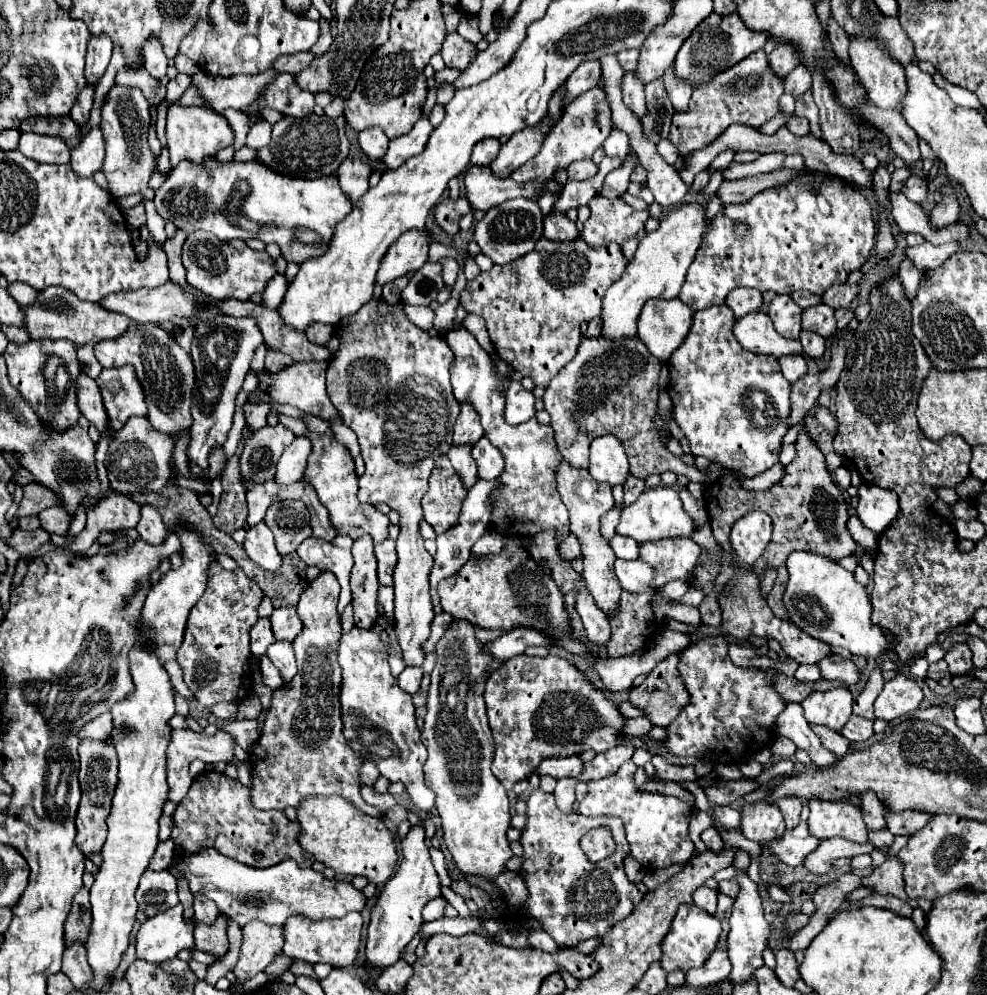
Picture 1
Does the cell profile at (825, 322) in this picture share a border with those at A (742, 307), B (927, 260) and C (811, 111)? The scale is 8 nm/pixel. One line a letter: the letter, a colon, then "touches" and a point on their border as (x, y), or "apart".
A: apart
B: apart
C: apart

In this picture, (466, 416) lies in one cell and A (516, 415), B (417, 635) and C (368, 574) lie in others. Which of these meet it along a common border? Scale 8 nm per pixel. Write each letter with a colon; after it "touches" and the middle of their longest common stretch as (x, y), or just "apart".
A: apart
B: touches (454, 423)
C: apart

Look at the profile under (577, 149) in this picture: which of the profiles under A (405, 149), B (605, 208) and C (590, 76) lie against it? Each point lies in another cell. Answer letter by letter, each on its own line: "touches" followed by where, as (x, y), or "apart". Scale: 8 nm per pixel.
A: apart
B: apart
C: touches (581, 93)

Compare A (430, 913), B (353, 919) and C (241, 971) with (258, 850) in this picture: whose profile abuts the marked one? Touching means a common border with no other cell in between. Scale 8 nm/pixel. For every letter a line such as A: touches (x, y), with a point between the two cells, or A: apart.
A: apart
B: apart
C: apart

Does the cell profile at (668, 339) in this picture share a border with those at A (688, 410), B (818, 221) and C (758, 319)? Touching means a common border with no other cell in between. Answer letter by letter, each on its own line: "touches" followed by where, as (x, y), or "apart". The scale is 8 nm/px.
A: touches (684, 339)
B: touches (686, 303)
C: apart

